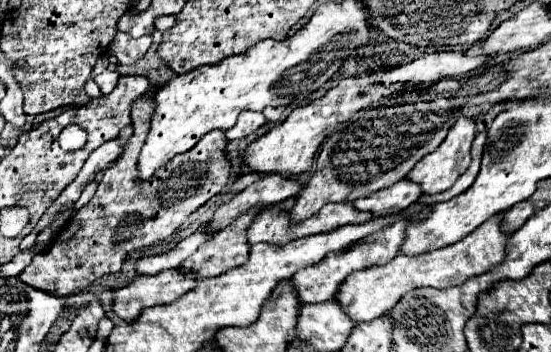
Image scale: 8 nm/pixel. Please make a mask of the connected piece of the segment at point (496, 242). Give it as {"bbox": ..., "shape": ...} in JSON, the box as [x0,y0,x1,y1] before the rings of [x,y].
{"bbox":[337,211,511,323],"shape":[[[503,211],[489,217],[473,233],[469,233],[465,239],[461,239],[449,247],[433,249],[433,251],[427,251],[427,253],[421,253],[415,257],[399,253],[387,265],[373,265],[373,267],[351,273],[343,281],[343,285],[337,293],[337,301],[341,303],[345,313],[349,317],[353,317],[355,323],[363,323],[363,321],[373,321],[373,319],[389,313],[395,307],[395,303],[409,289],[415,289],[415,287],[437,287],[437,289],[453,287],[453,285],[461,285],[463,281],[467,281],[473,275],[487,273],[489,269],[501,265],[505,261],[505,255],[507,255],[505,251],[507,251],[511,233],[505,233],[501,229],[503,217],[505,217]]]}

